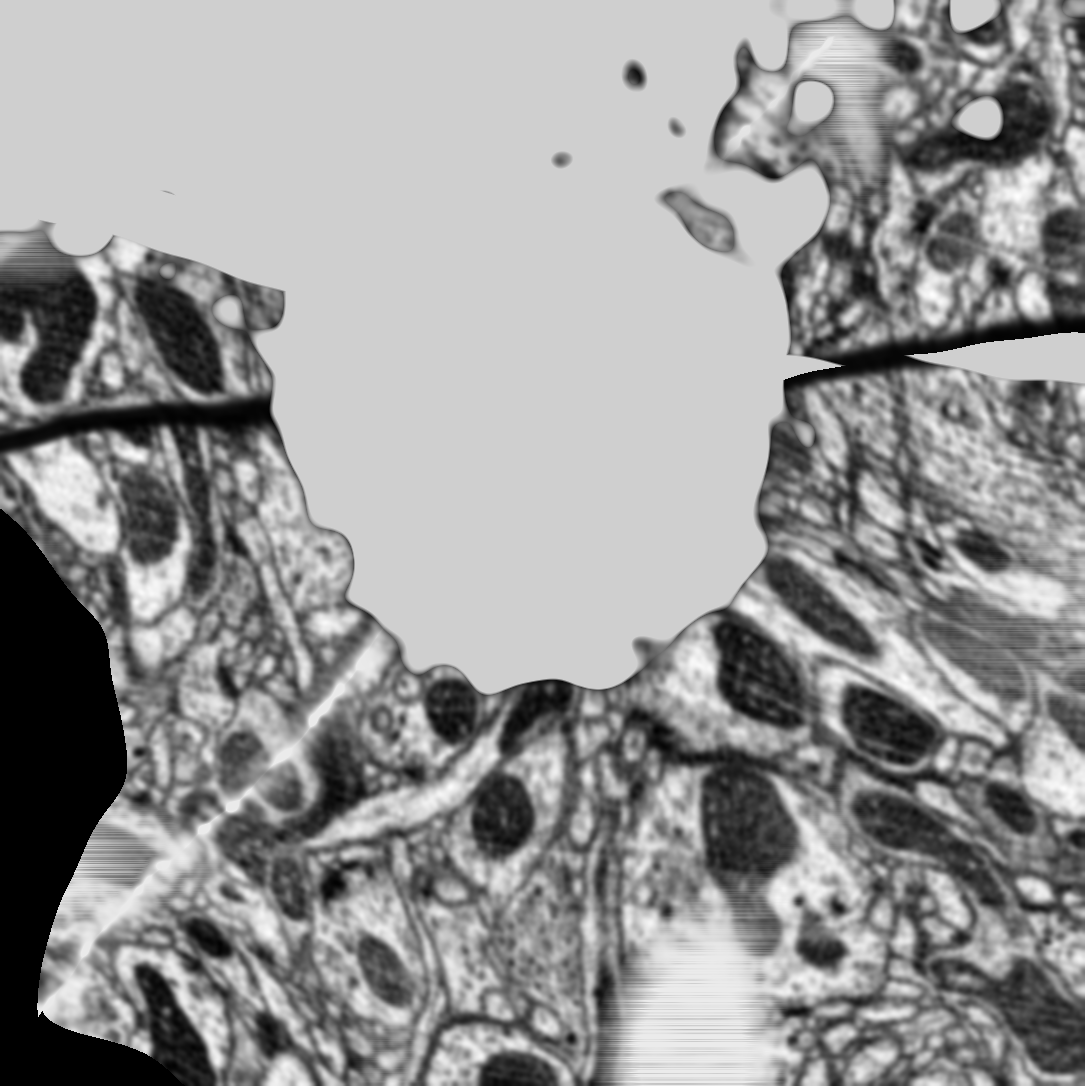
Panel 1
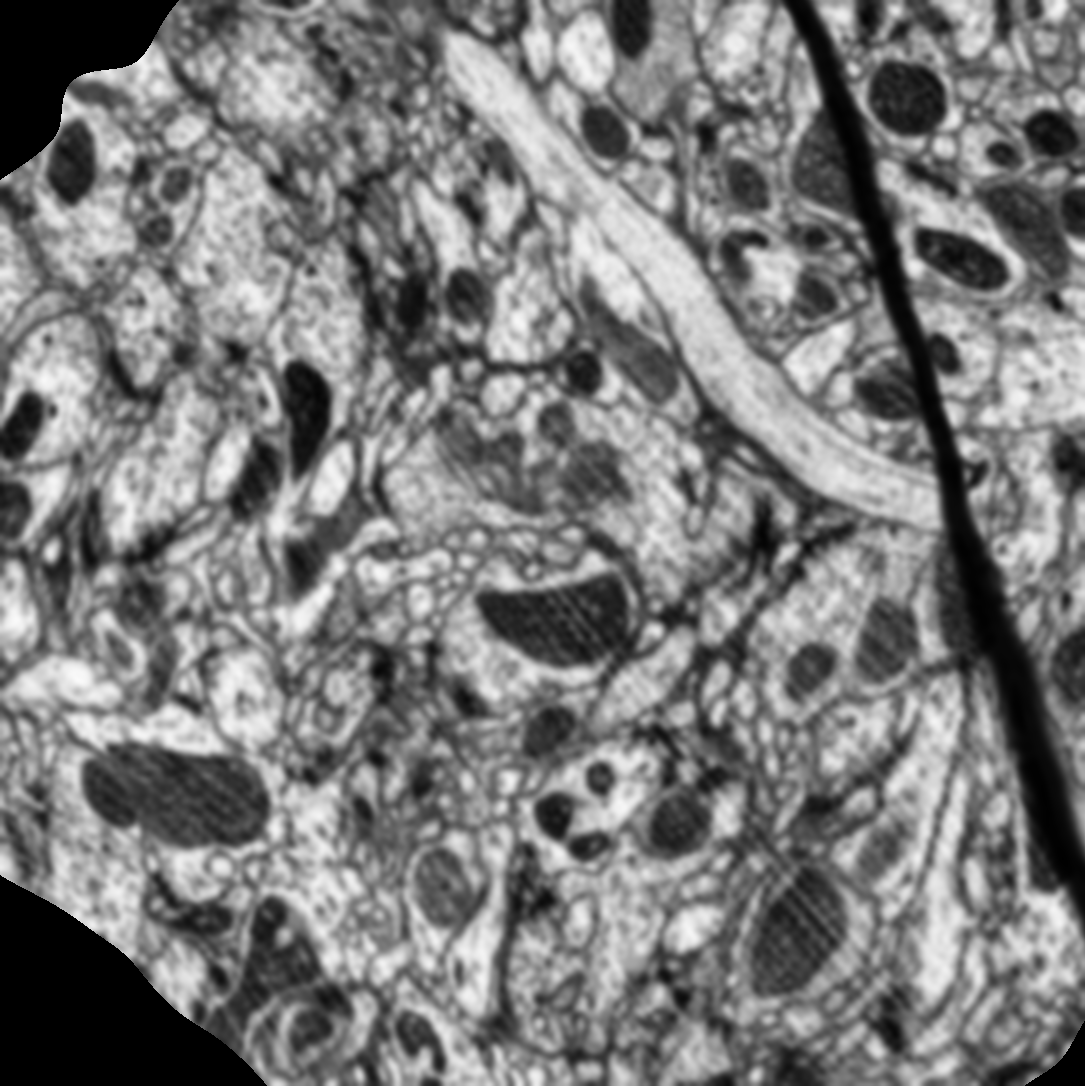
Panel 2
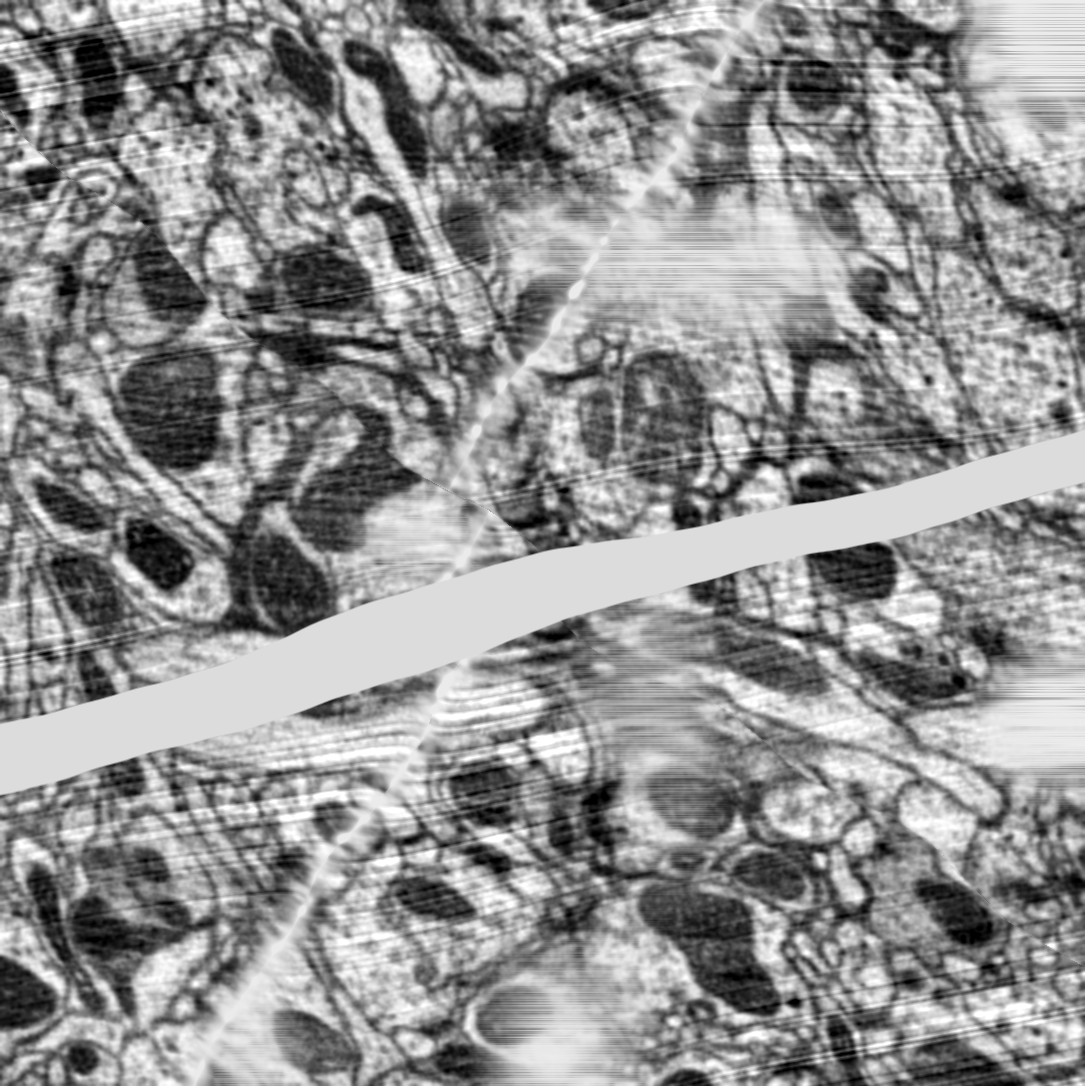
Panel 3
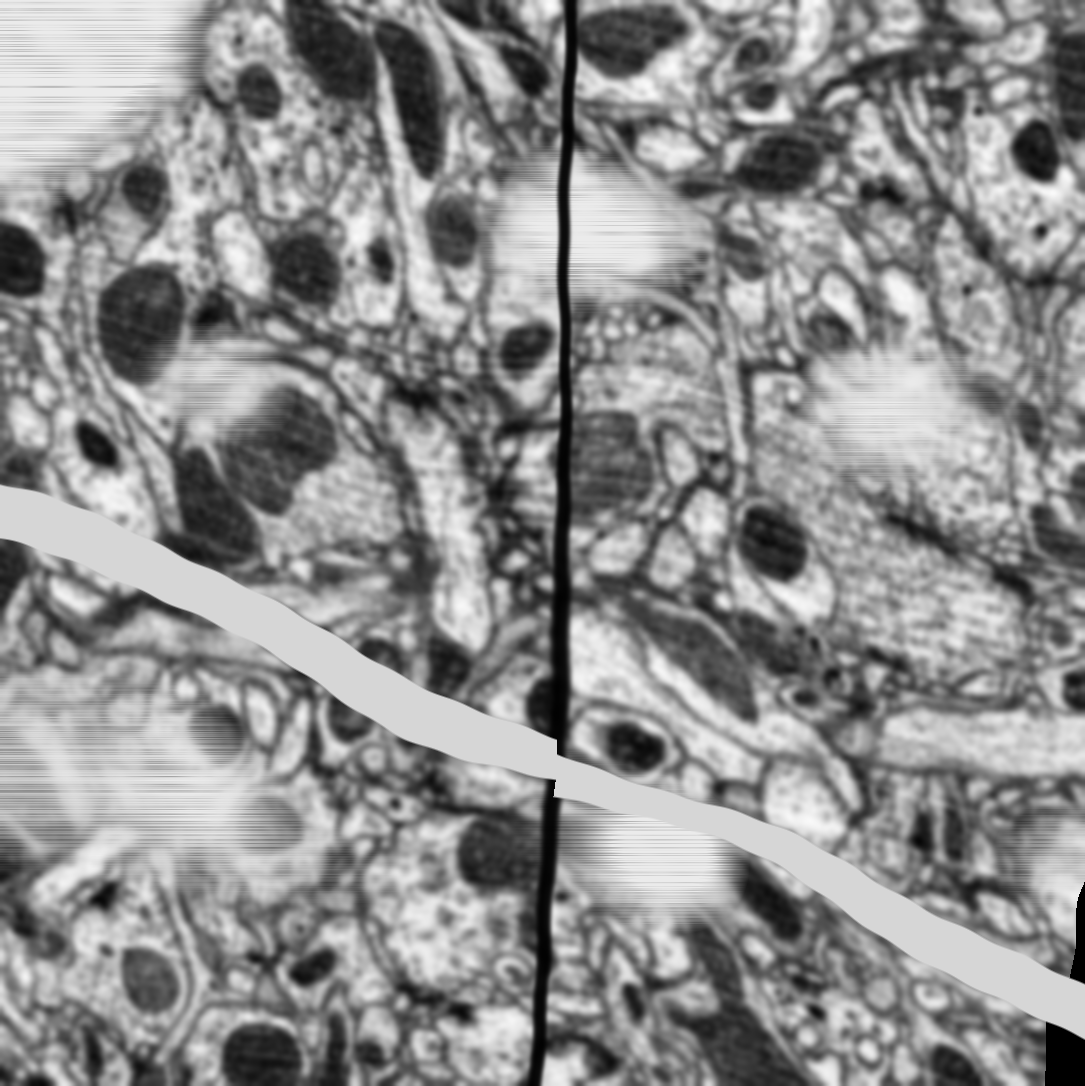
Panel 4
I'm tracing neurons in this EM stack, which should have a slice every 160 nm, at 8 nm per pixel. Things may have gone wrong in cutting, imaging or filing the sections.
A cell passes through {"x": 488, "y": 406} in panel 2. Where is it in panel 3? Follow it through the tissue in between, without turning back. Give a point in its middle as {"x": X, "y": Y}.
{"x": 736, "y": 450}

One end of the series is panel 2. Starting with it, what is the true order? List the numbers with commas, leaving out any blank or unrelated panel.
2, 3, 4, 1

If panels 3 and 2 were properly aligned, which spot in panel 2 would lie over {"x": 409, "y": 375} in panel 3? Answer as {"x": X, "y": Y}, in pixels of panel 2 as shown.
{"x": 724, "y": 704}

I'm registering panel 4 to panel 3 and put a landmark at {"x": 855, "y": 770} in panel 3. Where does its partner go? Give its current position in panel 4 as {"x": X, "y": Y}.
{"x": 734, "y": 754}

